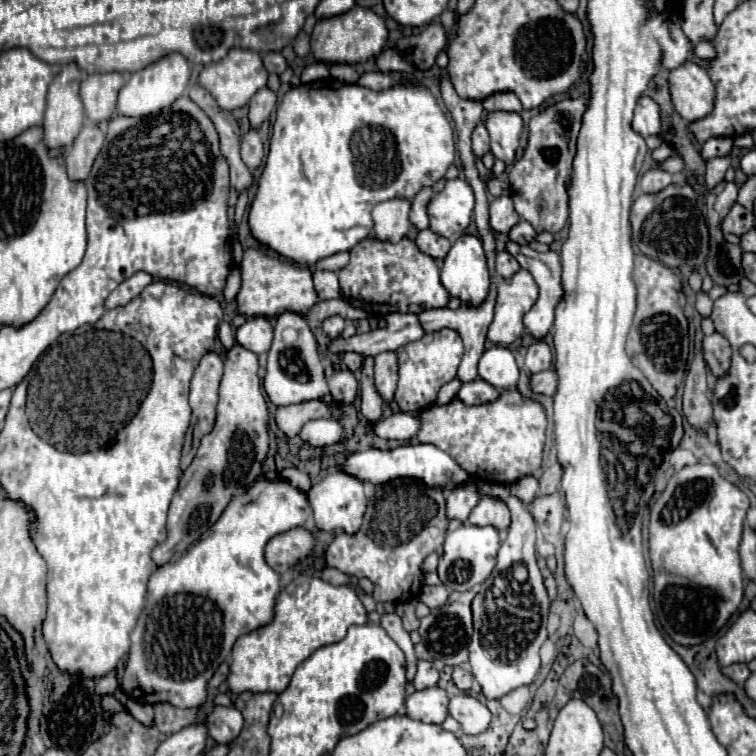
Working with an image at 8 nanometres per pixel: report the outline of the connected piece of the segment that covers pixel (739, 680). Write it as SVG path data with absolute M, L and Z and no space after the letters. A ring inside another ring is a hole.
M731 664L731 666L725 666L725 668L721 668L723 670L723 674L727 676L727 678L731 678L735 684L743 684L747 678L749 678L749 668L747 668L747 664Z

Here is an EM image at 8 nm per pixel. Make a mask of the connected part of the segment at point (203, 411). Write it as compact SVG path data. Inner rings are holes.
M209 352L201 358L193 380L191 380L191 394L189 394L189 404L193 408L191 416L191 426L187 430L185 446L183 446L183 458L181 458L181 470L185 470L197 448L201 438L211 432L213 420L215 420L215 408L219 400L219 380L223 374L223 360L221 356Z

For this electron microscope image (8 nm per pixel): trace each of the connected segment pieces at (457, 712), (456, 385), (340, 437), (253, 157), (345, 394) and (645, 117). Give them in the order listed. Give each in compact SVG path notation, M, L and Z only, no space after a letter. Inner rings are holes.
M469 694L453 696L449 702L449 714L461 724L465 734L481 734L491 722L489 708Z
M453 378L451 382L443 384L443 388L439 390L439 398L437 398L437 404L447 404L447 402L451 402L451 400L457 396L459 388L461 388L461 380L459 380L459 378Z
M315 418L315 420L305 422L299 436L303 442L315 448L323 448L323 446L333 446L333 444L343 442L347 438L347 432L343 424L335 418Z
M251 128L247 134L243 134L243 142L241 142L243 162L245 162L251 170L255 170L255 168L261 164L263 154L265 154L265 150L263 150L263 140L261 140L261 136L259 136L259 130Z
M337 370L329 380L329 390L333 394L335 404L353 404L357 398L357 380L349 370Z
M641 96L635 108L635 118L633 118L633 128L643 136L651 136L651 134L661 134L661 110L655 104L655 100L651 100L649 96Z

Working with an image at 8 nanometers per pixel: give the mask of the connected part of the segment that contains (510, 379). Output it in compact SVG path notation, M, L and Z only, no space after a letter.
M493 346L485 350L479 360L479 376L497 390L517 386L519 366L515 354L505 346Z

